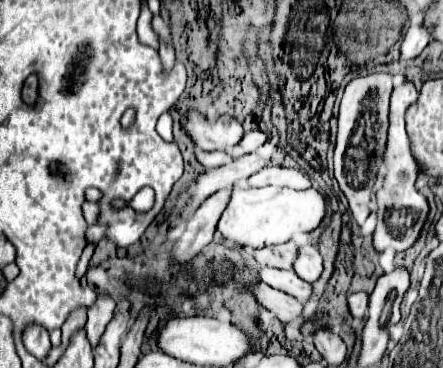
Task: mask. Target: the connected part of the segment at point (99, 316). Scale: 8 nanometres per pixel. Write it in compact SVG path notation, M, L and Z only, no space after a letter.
M98 295L98 301L88 309L88 323L84 329L86 329L86 337L92 349L98 347L100 337L104 335L108 323L114 317L114 309L116 309L116 303L106 295Z

